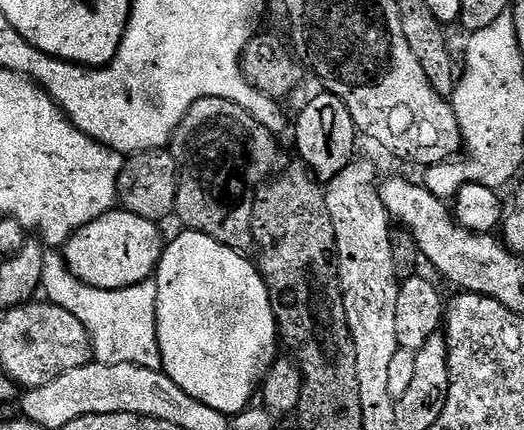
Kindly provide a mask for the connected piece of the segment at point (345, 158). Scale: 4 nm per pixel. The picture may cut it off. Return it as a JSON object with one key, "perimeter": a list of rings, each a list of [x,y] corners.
{"perimeter":[[[320,91],[319,95],[317,95],[315,98],[311,99],[305,106],[305,108],[302,110],[298,120],[297,124],[293,126],[293,134],[295,130],[295,144],[297,146],[297,150],[301,156],[300,161],[307,167],[308,170],[311,171],[312,175],[323,182],[331,181],[333,176],[337,176],[338,172],[341,172],[348,166],[348,164],[354,159],[355,154],[353,154],[355,150],[355,138],[358,139],[358,131],[355,128],[355,125],[353,124],[352,116],[349,115],[349,110],[347,107],[345,107],[345,104],[343,101],[340,100],[339,97],[333,96],[332,94],[328,93],[327,91]]]}

